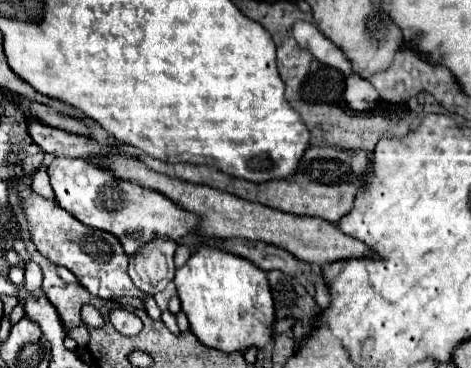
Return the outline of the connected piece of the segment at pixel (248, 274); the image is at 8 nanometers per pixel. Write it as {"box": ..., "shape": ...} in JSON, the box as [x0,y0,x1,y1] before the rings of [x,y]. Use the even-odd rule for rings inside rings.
{"box":[175,246,275,352],"shape":[[[199,246],[193,250],[191,258],[177,268],[175,286],[191,332],[205,346],[223,352],[243,352],[249,346],[263,348],[271,340],[271,324],[275,320],[271,288],[267,274],[253,262],[227,250]]]}

